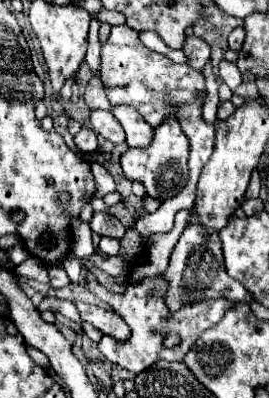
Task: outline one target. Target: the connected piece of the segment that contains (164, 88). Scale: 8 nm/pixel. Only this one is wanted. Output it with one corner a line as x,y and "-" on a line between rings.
128,25
112,27
108,41
102,45
102,71
100,73
102,73
100,79
102,79
104,91
112,105
136,107
140,111
140,115
144,117
144,121
150,123
152,127
162,125
168,115
174,115
178,119
184,135
190,139
190,161
188,161
190,175
188,175
186,187
174,199
168,199
166,203
162,203
156,213
144,215
136,221
136,231
146,239
154,233
166,233
174,225
174,215
180,209
190,209
194,205
196,183
198,183
200,171
214,151
216,127
214,127
214,123
206,123
202,117
202,105
206,99
204,75
202,75
202,71
196,71
188,65
172,63
166,55
150,51
138,39
138,31
134,31

